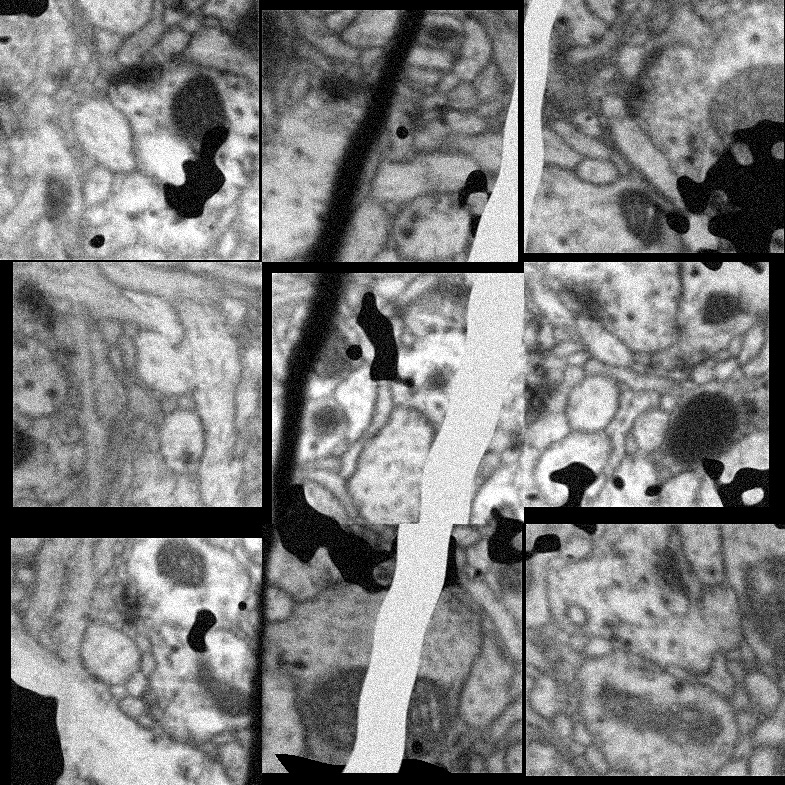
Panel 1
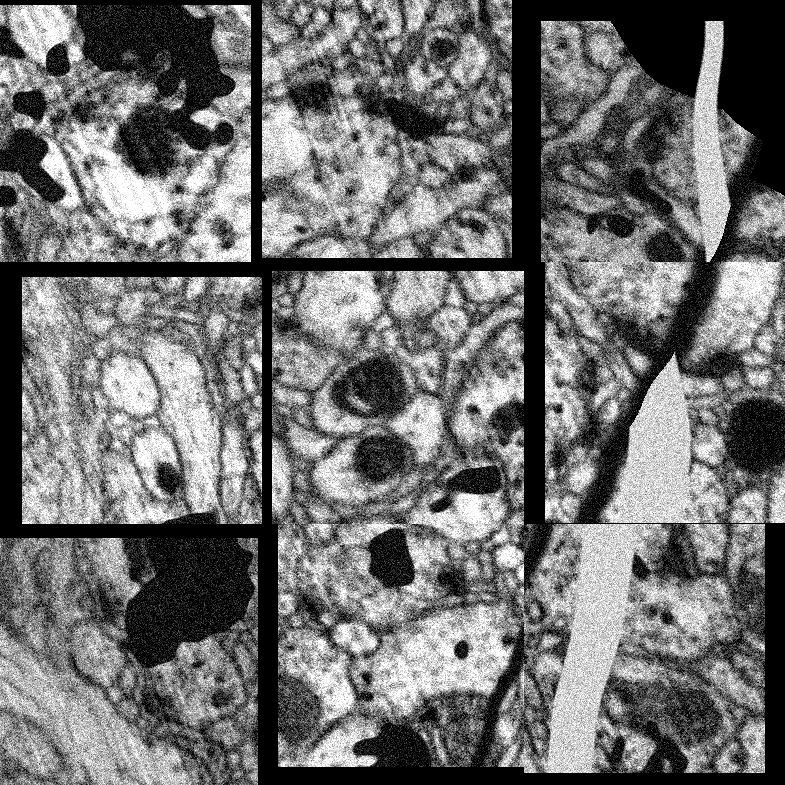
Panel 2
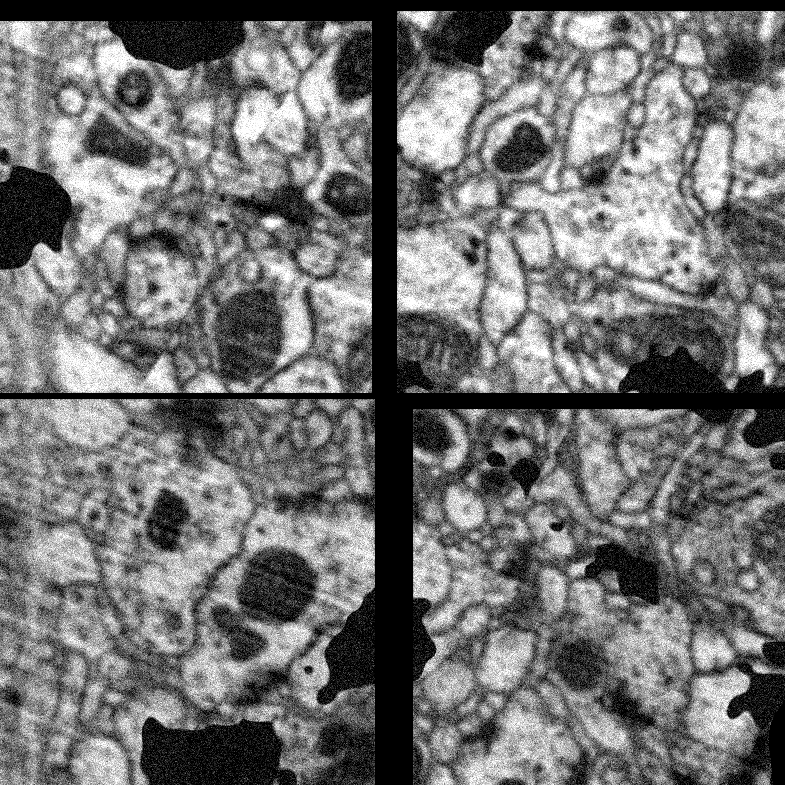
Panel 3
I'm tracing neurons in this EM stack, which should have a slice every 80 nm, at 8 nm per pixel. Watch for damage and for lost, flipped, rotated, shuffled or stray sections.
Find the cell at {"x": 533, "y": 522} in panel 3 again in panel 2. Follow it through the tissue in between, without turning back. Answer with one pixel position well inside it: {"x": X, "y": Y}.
{"x": 488, "y": 108}

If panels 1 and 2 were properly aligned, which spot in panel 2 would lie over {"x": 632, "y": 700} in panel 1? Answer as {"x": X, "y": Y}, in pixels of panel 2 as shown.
{"x": 626, "y": 694}

